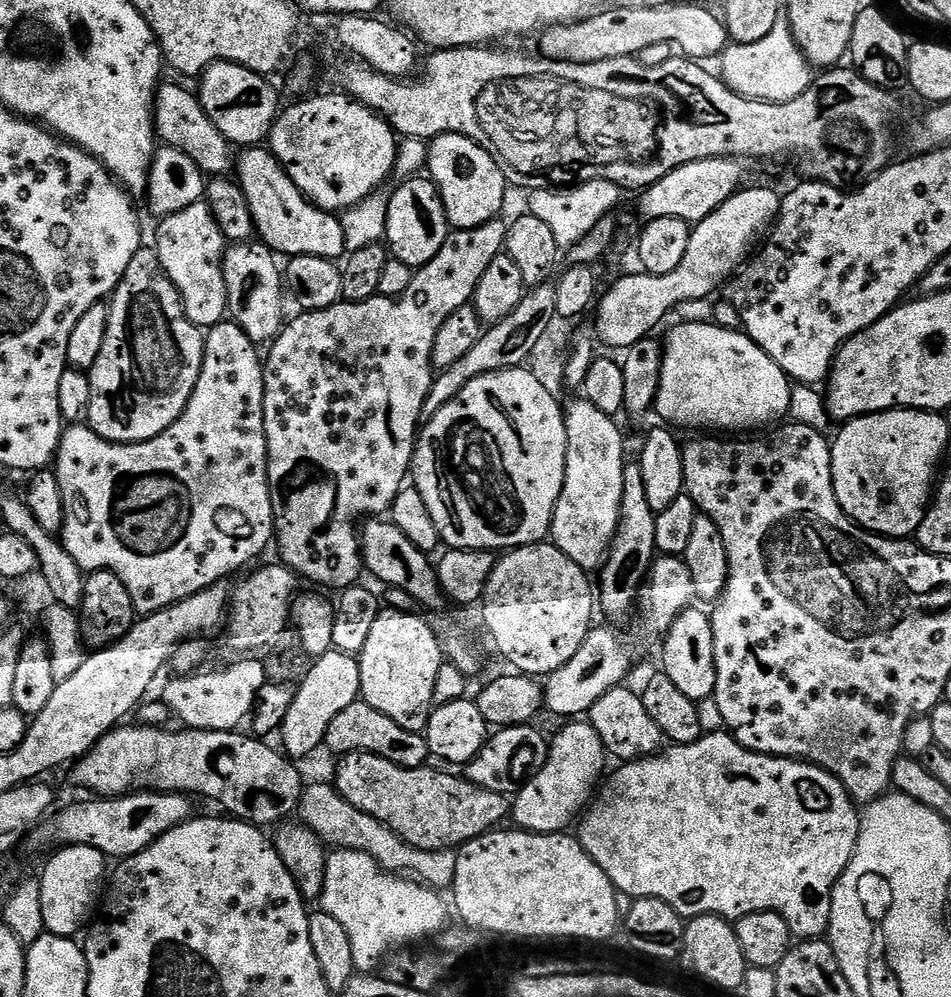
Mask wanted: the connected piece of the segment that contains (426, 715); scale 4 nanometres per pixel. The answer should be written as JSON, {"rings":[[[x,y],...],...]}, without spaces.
{"rings":[[[382,610],[378,618],[374,618],[374,627],[370,629],[370,639],[360,651],[358,657],[361,668],[360,695],[374,710],[386,714],[386,718],[394,718],[398,726],[411,732],[423,733],[428,726],[434,707],[434,681],[438,679],[438,670],[446,662],[441,637],[420,617],[410,612],[394,612]]]}

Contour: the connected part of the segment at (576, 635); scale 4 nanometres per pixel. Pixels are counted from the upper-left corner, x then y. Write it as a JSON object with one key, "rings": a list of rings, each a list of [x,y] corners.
{"rings":[[[551,542],[526,544],[522,548],[513,548],[501,555],[484,587],[484,624],[496,643],[496,648],[513,664],[517,673],[533,678],[547,678],[557,672],[586,642],[594,627],[592,604],[594,608],[594,584],[589,573],[585,572],[562,550]]]}

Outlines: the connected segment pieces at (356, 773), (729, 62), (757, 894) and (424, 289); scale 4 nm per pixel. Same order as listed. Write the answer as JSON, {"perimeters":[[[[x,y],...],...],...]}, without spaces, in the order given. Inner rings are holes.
{"perimeters":[[[[351,752],[339,761],[334,786],[350,802],[350,806],[358,806],[358,810],[366,810],[371,818],[384,823],[400,839],[410,846],[422,851],[446,851],[459,849],[460,845],[474,838],[484,836],[487,832],[499,829],[504,815],[509,815],[510,800],[497,792],[486,790],[477,784],[471,784],[463,775],[451,776],[448,772],[439,772],[433,766],[422,768],[403,768],[378,754]]],[[[787,19],[778,20],[770,34],[749,44],[729,43],[719,57],[719,75],[730,90],[747,100],[765,100],[771,104],[790,102],[798,98],[813,82],[814,68],[794,38]]],[[[724,730],[707,733],[693,744],[665,747],[657,755],[648,756],[644,760],[624,762],[619,767],[612,777],[611,775],[607,777],[608,785],[606,780],[598,795],[591,801],[586,815],[579,821],[581,824],[580,832],[578,831],[580,844],[590,854],[590,858],[594,858],[598,866],[602,866],[617,893],[633,898],[662,898],[662,902],[674,906],[674,910],[685,918],[722,916],[729,922],[735,922],[751,912],[782,914],[782,918],[786,918],[786,926],[790,926],[793,937],[801,941],[815,940],[827,933],[834,886],[838,878],[842,878],[842,874],[848,869],[860,837],[861,813],[852,795],[842,786],[837,776],[824,768],[819,768],[817,764],[790,760],[786,756],[764,756],[761,752],[751,752]]],[[[497,218],[477,228],[461,228],[449,231],[446,242],[438,254],[424,268],[415,269],[410,290],[406,294],[395,296],[393,300],[379,294],[372,296],[361,304],[341,302],[326,310],[299,313],[296,321],[285,323],[279,336],[271,341],[266,352],[264,366],[264,437],[268,443],[268,485],[272,495],[272,514],[274,517],[274,544],[280,547],[279,559],[296,573],[297,577],[309,580],[309,585],[343,590],[351,588],[365,571],[364,560],[360,556],[360,538],[358,525],[365,518],[380,518],[391,513],[394,498],[398,498],[400,489],[405,487],[410,476],[412,454],[416,451],[418,429],[421,427],[422,406],[426,402],[426,394],[430,394],[430,386],[434,379],[432,351],[434,338],[438,338],[438,330],[442,330],[442,322],[454,314],[454,310],[462,310],[462,306],[472,304],[476,295],[478,282],[482,282],[482,274],[486,274],[490,262],[504,252],[504,243],[508,237],[508,224]]]]}

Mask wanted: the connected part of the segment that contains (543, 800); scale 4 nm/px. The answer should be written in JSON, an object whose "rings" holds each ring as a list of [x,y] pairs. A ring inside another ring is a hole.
{"rings":[[[587,722],[565,724],[568,725],[556,737],[551,737],[546,766],[538,770],[536,777],[525,788],[515,793],[514,816],[516,812],[516,820],[520,823],[517,825],[525,832],[563,833],[567,829],[564,827],[589,807],[605,775],[606,753],[602,738],[598,738],[598,730]]]}

